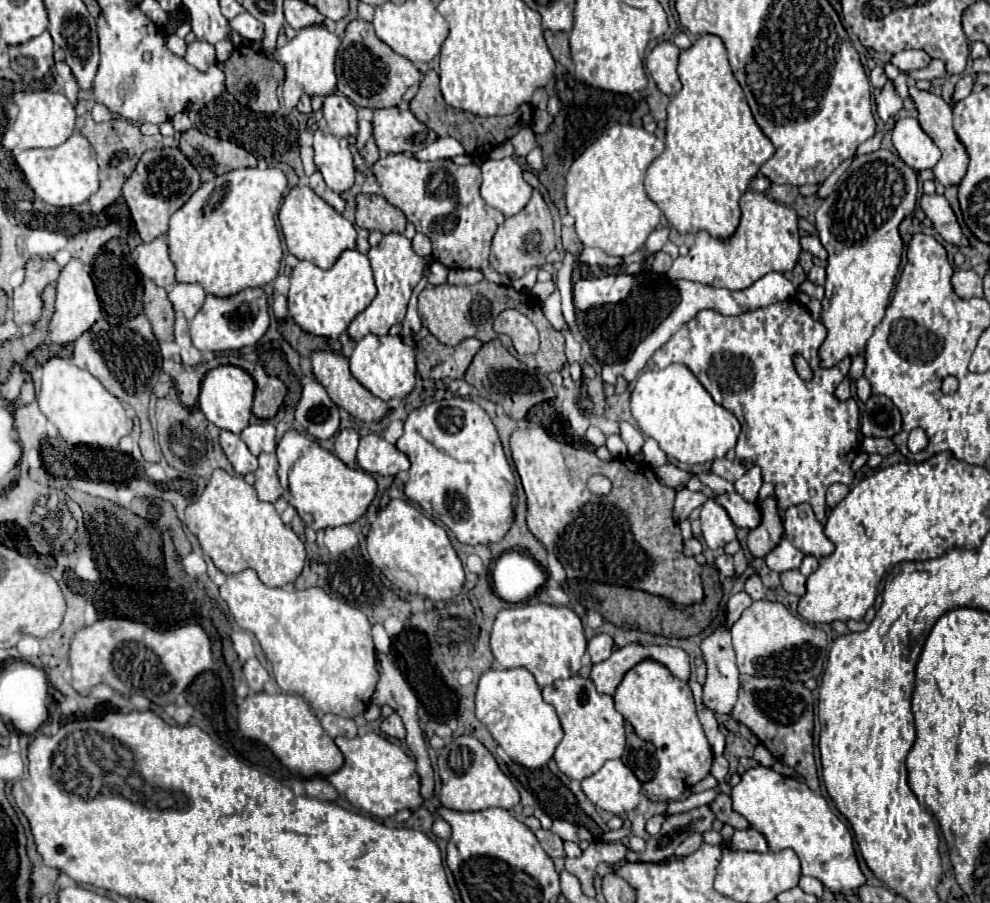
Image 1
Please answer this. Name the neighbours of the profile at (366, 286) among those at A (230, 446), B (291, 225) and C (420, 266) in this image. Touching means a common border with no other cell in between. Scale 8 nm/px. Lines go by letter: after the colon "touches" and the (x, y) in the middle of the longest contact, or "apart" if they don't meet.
A: apart
B: touches (333, 263)
C: touches (375, 295)

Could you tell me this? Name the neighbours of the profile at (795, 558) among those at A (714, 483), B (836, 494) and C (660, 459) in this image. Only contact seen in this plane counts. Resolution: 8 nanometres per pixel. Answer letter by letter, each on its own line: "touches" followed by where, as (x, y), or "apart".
A: apart
B: apart
C: apart

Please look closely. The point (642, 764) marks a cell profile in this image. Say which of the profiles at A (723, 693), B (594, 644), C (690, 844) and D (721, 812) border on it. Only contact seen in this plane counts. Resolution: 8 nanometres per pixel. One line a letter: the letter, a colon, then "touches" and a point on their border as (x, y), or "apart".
A: apart
B: apart
C: apart
D: apart

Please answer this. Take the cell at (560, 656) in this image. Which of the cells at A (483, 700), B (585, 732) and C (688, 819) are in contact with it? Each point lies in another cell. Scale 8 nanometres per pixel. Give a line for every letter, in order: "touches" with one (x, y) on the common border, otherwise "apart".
A: touches (533, 677)
B: touches (560, 678)
C: apart

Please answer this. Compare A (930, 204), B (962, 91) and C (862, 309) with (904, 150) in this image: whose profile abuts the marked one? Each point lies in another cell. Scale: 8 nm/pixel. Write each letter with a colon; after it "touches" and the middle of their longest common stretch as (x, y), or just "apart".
A: apart
B: apart
C: touches (903, 160)

